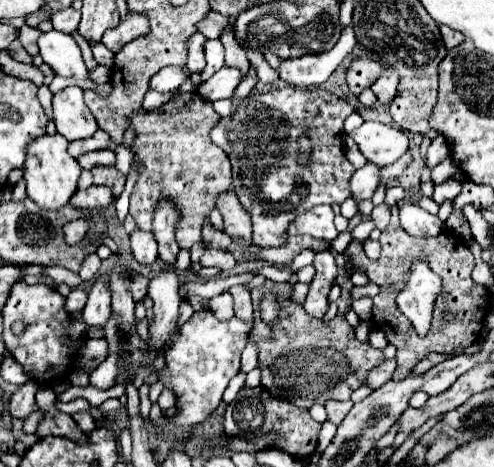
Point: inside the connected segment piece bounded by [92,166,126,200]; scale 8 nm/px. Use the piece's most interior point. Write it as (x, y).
(104, 175)

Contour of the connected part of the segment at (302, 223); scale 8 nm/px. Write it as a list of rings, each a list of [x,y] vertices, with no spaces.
[[[314,206],[308,212],[300,214],[292,220],[292,224],[286,230],[288,236],[296,234],[310,234],[318,240],[332,242],[338,236],[338,230],[332,220],[332,208],[330,206]]]

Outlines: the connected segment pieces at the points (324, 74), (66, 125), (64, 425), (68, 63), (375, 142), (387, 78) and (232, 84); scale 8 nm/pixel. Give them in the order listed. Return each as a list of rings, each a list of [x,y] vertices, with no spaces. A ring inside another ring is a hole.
[[[346,26],[342,30],[342,36],[338,40],[338,44],[324,52],[324,54],[304,54],[300,58],[290,58],[290,60],[282,60],[280,66],[276,68],[280,80],[292,84],[292,86],[300,86],[300,88],[312,88],[312,86],[320,86],[324,84],[330,74],[338,68],[338,64],[352,54],[352,48],[356,44],[356,36],[352,26]]]
[[[70,86],[54,94],[54,122],[56,130],[70,142],[88,138],[98,130],[98,122],[84,104],[84,94],[78,86]]]
[[[40,390],[40,394],[36,394],[36,404],[44,412],[44,416],[42,416],[40,424],[38,424],[36,436],[38,438],[66,436],[66,438],[72,438],[76,442],[86,442],[86,438],[78,430],[76,422],[68,414],[56,410],[56,394],[54,396],[52,394],[54,394],[52,390]]]
[[[58,30],[42,32],[38,38],[38,46],[44,62],[52,66],[58,76],[88,78],[80,48],[70,34],[60,34]]]
[[[364,122],[350,136],[366,160],[378,168],[394,164],[408,150],[406,134],[380,122]]]
[[[388,66],[386,74],[380,76],[372,84],[372,90],[374,90],[378,102],[390,104],[394,100],[394,96],[396,96],[396,86],[398,86],[398,74],[396,74],[396,70],[392,70],[392,66]]]
[[[224,66],[210,80],[206,80],[200,86],[198,94],[204,100],[208,100],[208,102],[216,102],[220,98],[232,98],[234,96],[234,90],[242,82],[242,78],[244,78],[244,74],[240,74],[240,70],[230,68],[230,66]]]

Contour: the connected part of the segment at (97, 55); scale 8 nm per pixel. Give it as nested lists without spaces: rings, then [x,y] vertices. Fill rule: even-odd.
[[[90,42],[92,46],[92,54],[94,54],[94,60],[102,66],[114,66],[114,54],[102,44],[102,42]]]

